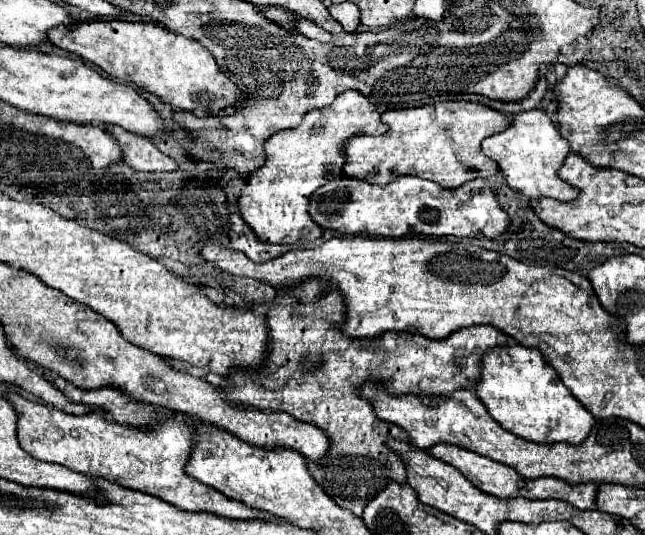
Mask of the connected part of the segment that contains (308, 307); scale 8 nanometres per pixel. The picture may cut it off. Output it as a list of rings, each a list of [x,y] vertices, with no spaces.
[[[304,281],[300,289],[288,289],[284,291],[276,303],[268,311],[268,327],[272,327],[270,333],[270,361],[268,369],[264,373],[252,373],[252,377],[244,377],[244,373],[236,373],[236,377],[230,377],[232,385],[224,387],[226,397],[240,405],[250,405],[258,409],[272,409],[272,411],[286,411],[298,421],[314,423],[320,429],[324,429],[332,439],[332,449],[328,451],[328,457],[324,461],[312,463],[308,461],[308,469],[316,483],[330,495],[334,501],[350,509],[354,515],[362,515],[364,505],[372,501],[390,481],[396,481],[400,485],[406,483],[406,467],[394,449],[386,445],[388,439],[400,439],[404,443],[410,443],[410,437],[404,429],[398,429],[394,423],[382,421],[376,417],[372,403],[362,397],[360,389],[364,383],[380,383],[388,393],[396,395],[450,395],[458,389],[472,389],[476,385],[476,379],[480,377],[482,357],[488,349],[506,345],[508,337],[490,327],[490,325],[472,325],[464,327],[456,333],[452,333],[446,339],[428,339],[424,335],[412,335],[412,333],[384,333],[374,339],[352,339],[346,337],[336,325],[344,319],[344,303],[340,293],[332,289],[332,285],[324,285],[324,281]]]

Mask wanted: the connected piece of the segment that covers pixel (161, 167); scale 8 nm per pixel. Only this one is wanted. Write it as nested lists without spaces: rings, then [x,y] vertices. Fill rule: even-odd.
[[[108,129],[108,133],[112,133],[118,141],[120,147],[124,149],[124,161],[136,169],[136,171],[178,171],[178,163],[168,157],[166,153],[162,153],[160,149],[156,149],[156,145],[146,139],[140,137],[136,133],[128,133],[126,129]]]

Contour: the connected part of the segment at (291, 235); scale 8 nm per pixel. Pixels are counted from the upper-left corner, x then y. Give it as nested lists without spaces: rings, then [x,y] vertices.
[[[344,91],[332,105],[308,111],[298,127],[278,131],[266,139],[266,163],[248,177],[250,181],[244,185],[238,201],[244,221],[260,241],[292,245],[300,241],[302,233],[310,233],[316,239],[322,235],[322,229],[308,213],[310,195],[328,181],[342,177],[344,145],[348,139],[386,133],[388,127],[380,121],[382,111],[384,107],[372,105],[362,93]]]

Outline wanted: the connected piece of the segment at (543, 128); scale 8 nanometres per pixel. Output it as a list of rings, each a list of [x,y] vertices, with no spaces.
[[[540,109],[514,115],[514,121],[506,131],[482,141],[482,153],[498,163],[506,183],[528,199],[536,201],[548,197],[556,201],[574,201],[580,195],[580,189],[572,187],[558,175],[564,159],[570,153],[570,143],[560,135],[550,117]]]

